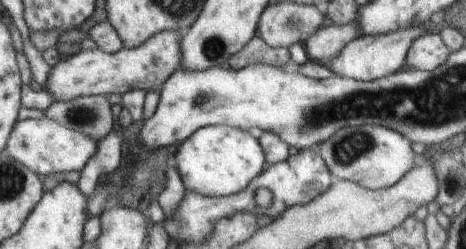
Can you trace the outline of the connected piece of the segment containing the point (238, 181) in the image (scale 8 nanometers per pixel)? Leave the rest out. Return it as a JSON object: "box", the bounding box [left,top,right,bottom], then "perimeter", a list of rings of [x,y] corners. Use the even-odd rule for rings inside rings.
{"box":[172,124,266,196],"perimeter":[[[215,124],[200,127],[181,143],[172,157],[184,189],[202,196],[230,196],[243,191],[266,168],[266,157],[258,139],[247,130]]]}

